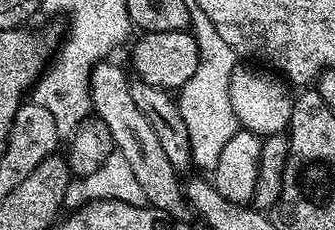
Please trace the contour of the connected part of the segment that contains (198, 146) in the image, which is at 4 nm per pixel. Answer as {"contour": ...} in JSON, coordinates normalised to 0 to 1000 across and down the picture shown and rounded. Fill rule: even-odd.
{"contour":[[[606,78],[585,91],[576,143],[594,213],[588,313],[576,313],[546,387],[531,396],[528,439],[540,504],[552,522],[552,557],[564,557],[573,700],[585,726],[597,722],[606,748],[627,748],[648,730],[648,696],[660,683],[672,622],[719,557],[707,487],[696,487],[696,452],[684,452],[684,348],[707,283],[707,239],[648,143],[636,87]]]}

